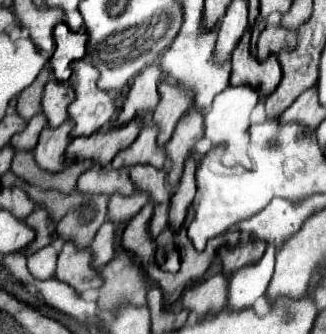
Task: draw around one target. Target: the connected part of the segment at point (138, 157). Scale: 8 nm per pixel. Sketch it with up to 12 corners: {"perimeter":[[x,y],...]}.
{"perimeter":[[144,122],[138,138],[112,160],[112,168],[166,166],[158,126]]}

